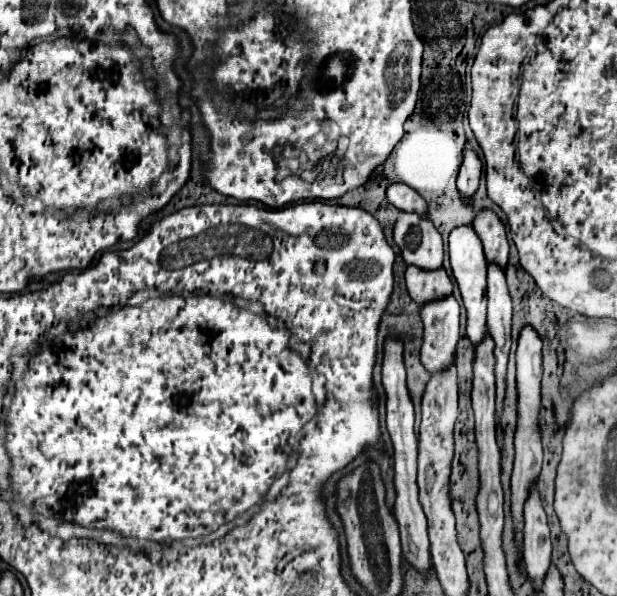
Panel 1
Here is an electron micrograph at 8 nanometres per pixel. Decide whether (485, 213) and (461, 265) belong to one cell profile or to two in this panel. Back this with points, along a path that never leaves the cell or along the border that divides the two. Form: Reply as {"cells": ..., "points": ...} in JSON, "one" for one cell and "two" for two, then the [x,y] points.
{"cells":"two","points":[[472,225],[474,227],[474,230],[476,230],[477,235],[480,236],[480,240],[484,249],[484,254],[486,255],[486,260],[489,263]]}

